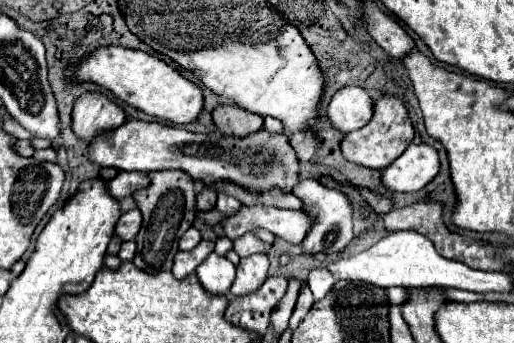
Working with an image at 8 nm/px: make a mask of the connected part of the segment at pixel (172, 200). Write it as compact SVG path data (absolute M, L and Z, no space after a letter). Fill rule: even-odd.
M160 170L148 172L150 184L134 192L134 200L138 210L142 212L142 228L136 236L136 256L134 266L148 274L158 274L162 270L172 268L174 254L178 252L180 236L192 226L196 212L196 188L194 180L182 170Z

